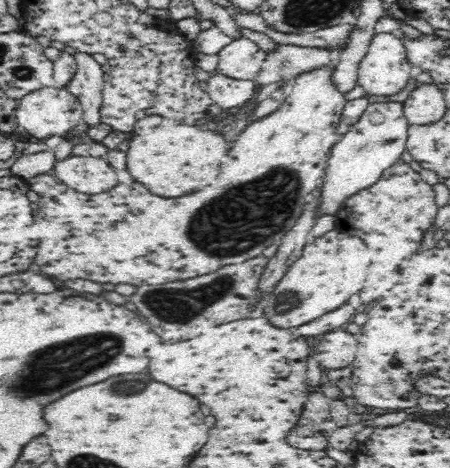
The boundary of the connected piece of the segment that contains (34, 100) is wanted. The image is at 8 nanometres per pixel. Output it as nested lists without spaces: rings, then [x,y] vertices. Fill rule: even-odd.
[[[43,87],[32,90],[19,100],[16,121],[36,141],[44,141],[54,135],[63,137],[83,122],[83,106],[72,93],[64,88]]]

